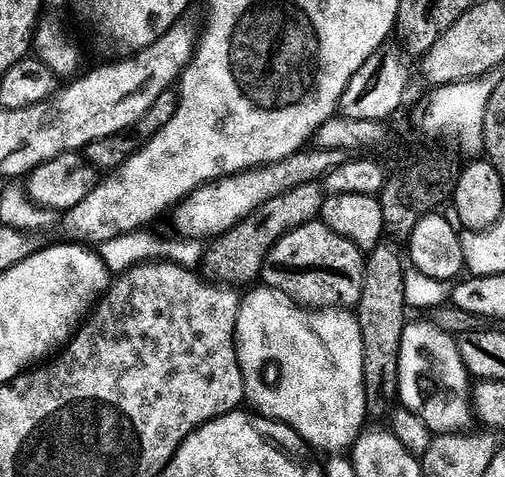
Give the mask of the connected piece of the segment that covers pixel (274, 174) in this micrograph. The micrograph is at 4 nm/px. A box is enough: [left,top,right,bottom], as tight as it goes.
[172,148,354,238]

